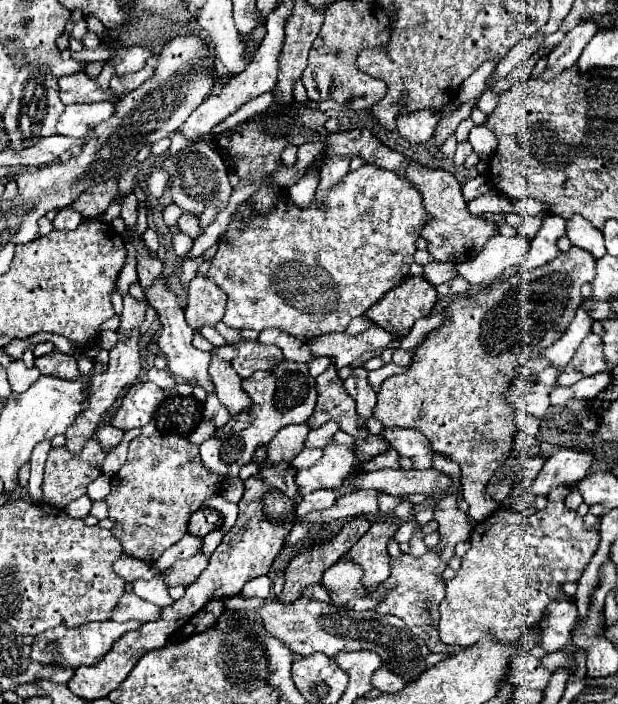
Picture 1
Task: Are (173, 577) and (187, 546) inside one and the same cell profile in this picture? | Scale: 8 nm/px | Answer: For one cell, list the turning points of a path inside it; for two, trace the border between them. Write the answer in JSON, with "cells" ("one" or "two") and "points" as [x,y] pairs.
{"cells":"two","points":[[165,572],[169,568],[172,568],[174,566],[174,563],[180,562],[181,560],[192,558],[194,555],[200,554],[202,552]]}

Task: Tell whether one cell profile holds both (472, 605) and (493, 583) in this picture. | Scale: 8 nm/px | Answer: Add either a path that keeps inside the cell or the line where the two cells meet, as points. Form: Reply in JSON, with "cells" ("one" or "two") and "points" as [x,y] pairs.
{"cells":"one","points":[[478,590]]}

